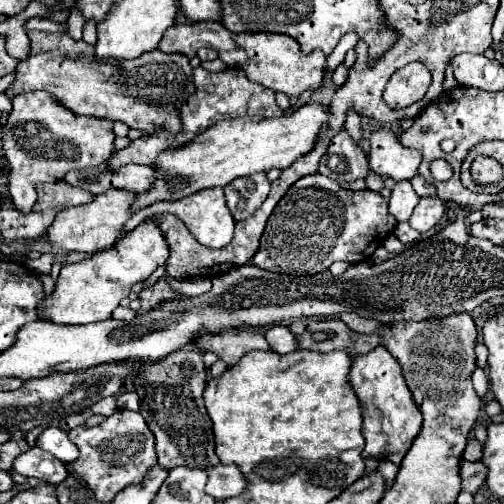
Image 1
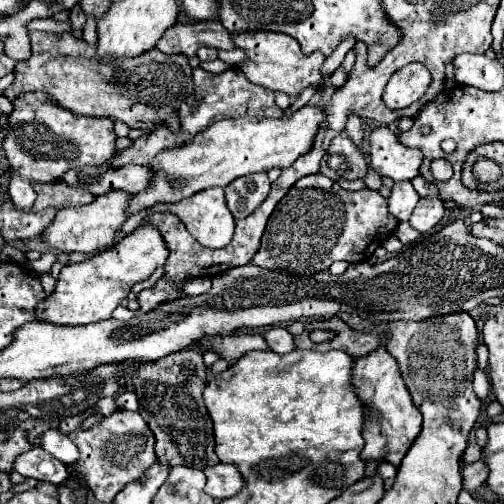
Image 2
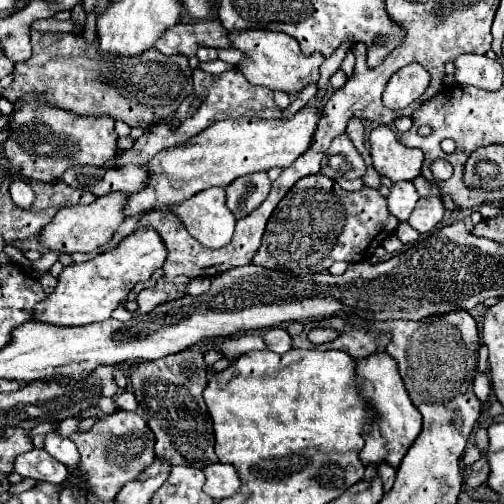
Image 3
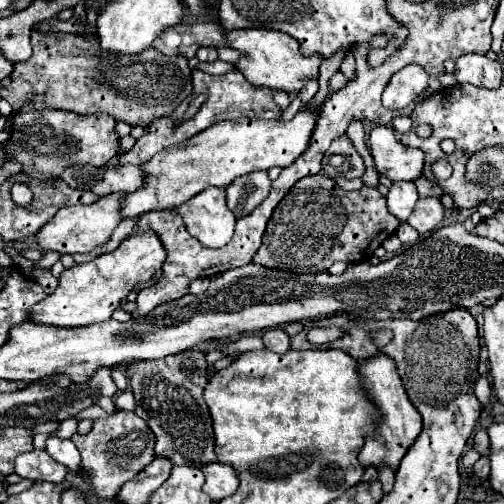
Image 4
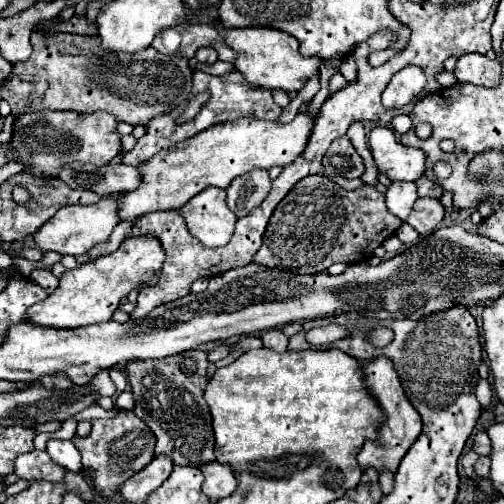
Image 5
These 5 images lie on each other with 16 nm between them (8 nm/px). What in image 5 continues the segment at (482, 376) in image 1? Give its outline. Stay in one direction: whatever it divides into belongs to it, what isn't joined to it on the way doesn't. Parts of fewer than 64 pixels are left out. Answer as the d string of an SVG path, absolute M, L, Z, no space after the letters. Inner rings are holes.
M486 378L478 380L478 384L476 384L476 398L478 398L478 402L484 408L490 406L490 402L492 402L492 386L490 386L490 382Z

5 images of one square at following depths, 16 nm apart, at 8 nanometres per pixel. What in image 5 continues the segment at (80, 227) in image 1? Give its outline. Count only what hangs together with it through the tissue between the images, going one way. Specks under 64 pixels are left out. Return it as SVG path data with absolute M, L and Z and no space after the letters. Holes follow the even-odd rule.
M110 194L106 198L102 198L96 204L90 206L66 206L60 208L52 220L48 220L48 224L44 224L44 228L40 228L40 232L36 232L34 240L36 244L48 252L60 252L60 254L84 254L90 252L96 244L102 244L110 238L112 230L118 226L120 222L120 194Z

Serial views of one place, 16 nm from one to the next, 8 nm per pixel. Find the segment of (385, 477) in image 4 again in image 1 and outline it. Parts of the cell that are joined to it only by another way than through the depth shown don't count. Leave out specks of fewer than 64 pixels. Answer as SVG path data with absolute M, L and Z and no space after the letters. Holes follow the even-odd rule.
M380 460L380 464L378 464L378 472L384 476L384 480L386 480L388 488L390 488L390 484L394 482L394 478L396 478L398 470L400 470L400 466L398 466L398 464L394 464L394 462L390 462L390 460Z

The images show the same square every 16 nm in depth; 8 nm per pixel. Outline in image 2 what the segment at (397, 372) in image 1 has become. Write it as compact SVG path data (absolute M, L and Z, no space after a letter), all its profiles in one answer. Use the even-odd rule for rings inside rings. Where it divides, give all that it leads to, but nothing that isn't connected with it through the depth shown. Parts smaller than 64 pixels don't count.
M378 348L376 352L370 352L368 356L360 356L360 360L354 358L354 368L352 368L352 384L358 392L358 398L362 400L364 406L364 414L366 414L366 422L364 422L364 440L366 446L362 450L362 460L388 460L392 464L400 464L402 456L410 450L414 438L418 436L420 428L422 428L422 414L416 408L416 404L412 402L412 396L404 384L404 378L400 376L400 368L396 364L396 360L392 360L392 356L388 356L386 348Z

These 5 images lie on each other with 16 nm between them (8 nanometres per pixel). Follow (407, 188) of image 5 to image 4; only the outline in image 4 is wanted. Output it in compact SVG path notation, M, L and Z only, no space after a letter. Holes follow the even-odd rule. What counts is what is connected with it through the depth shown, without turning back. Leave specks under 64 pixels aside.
M394 182L386 196L388 212L404 222L408 220L412 208L416 206L416 200L418 200L418 192L414 182Z

